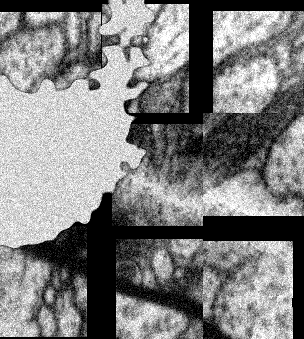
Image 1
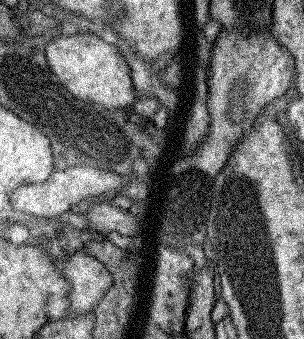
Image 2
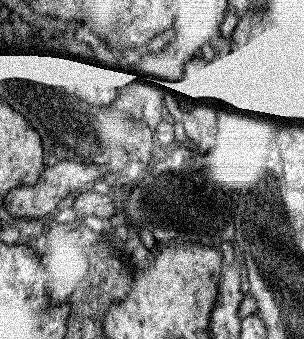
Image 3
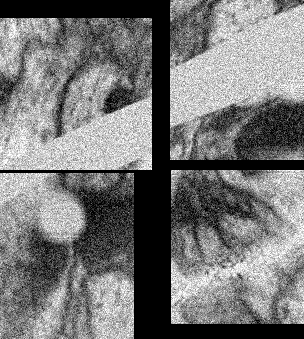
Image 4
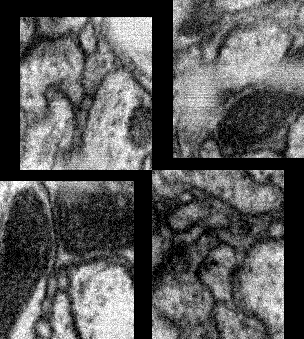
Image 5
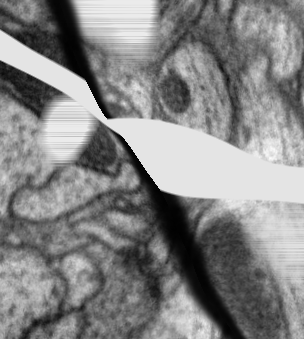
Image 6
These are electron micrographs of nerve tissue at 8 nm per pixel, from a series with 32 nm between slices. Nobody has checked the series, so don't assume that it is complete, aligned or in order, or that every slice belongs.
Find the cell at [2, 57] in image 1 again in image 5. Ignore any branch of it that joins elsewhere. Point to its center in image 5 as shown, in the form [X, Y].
[59, 64]

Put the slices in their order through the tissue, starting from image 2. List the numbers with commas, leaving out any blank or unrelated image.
2, 3, 5, 6, 4, 1

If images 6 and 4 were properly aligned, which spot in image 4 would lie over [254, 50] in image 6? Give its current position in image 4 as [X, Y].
[38, 54]

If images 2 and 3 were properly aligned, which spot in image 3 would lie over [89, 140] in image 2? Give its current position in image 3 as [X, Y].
[75, 136]

